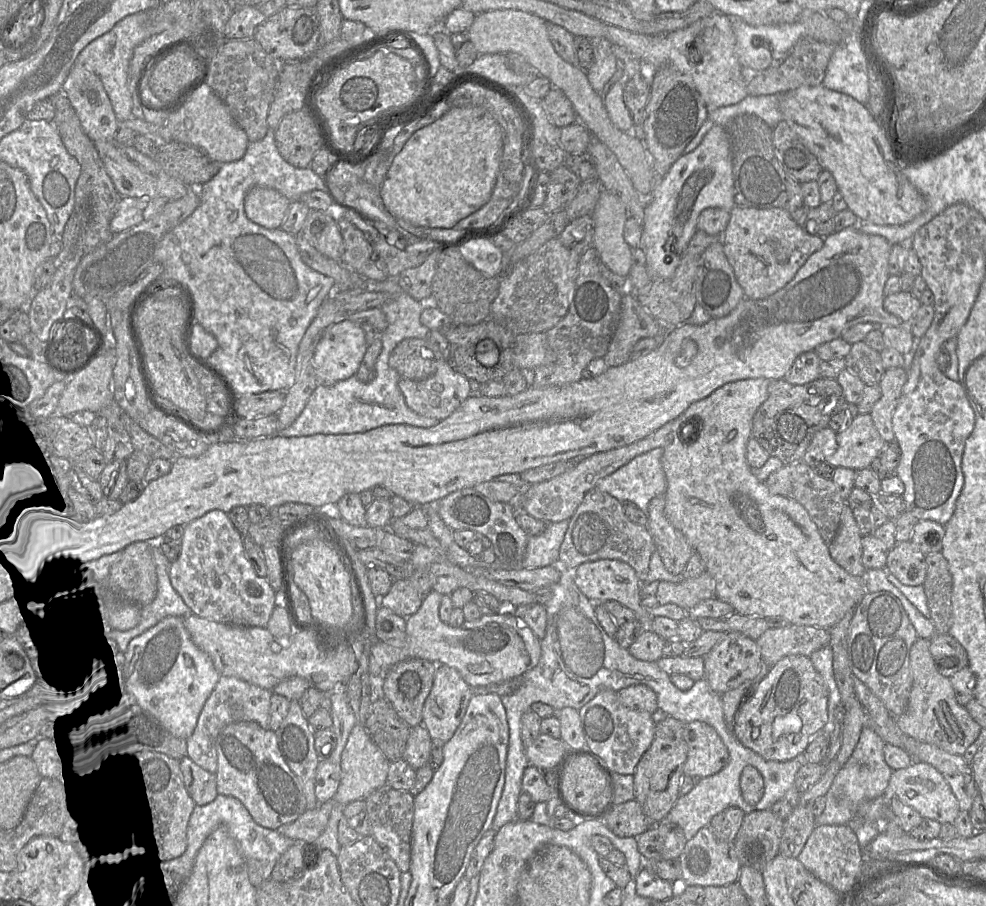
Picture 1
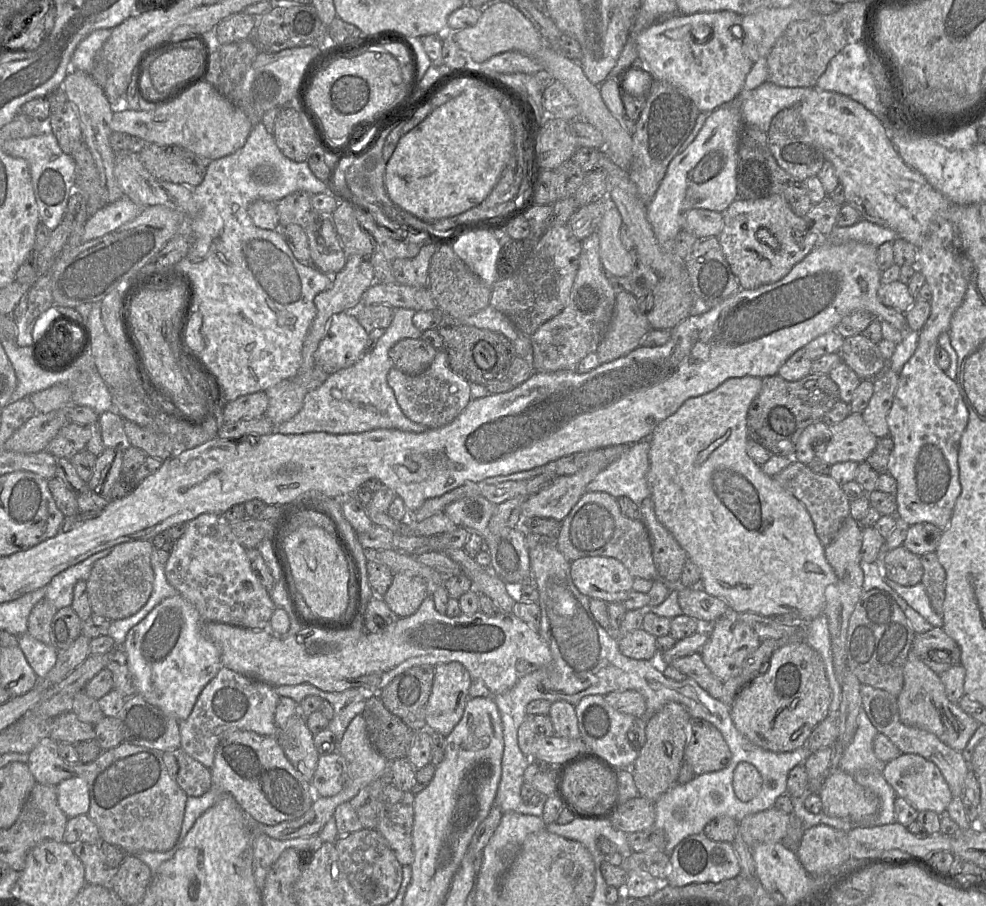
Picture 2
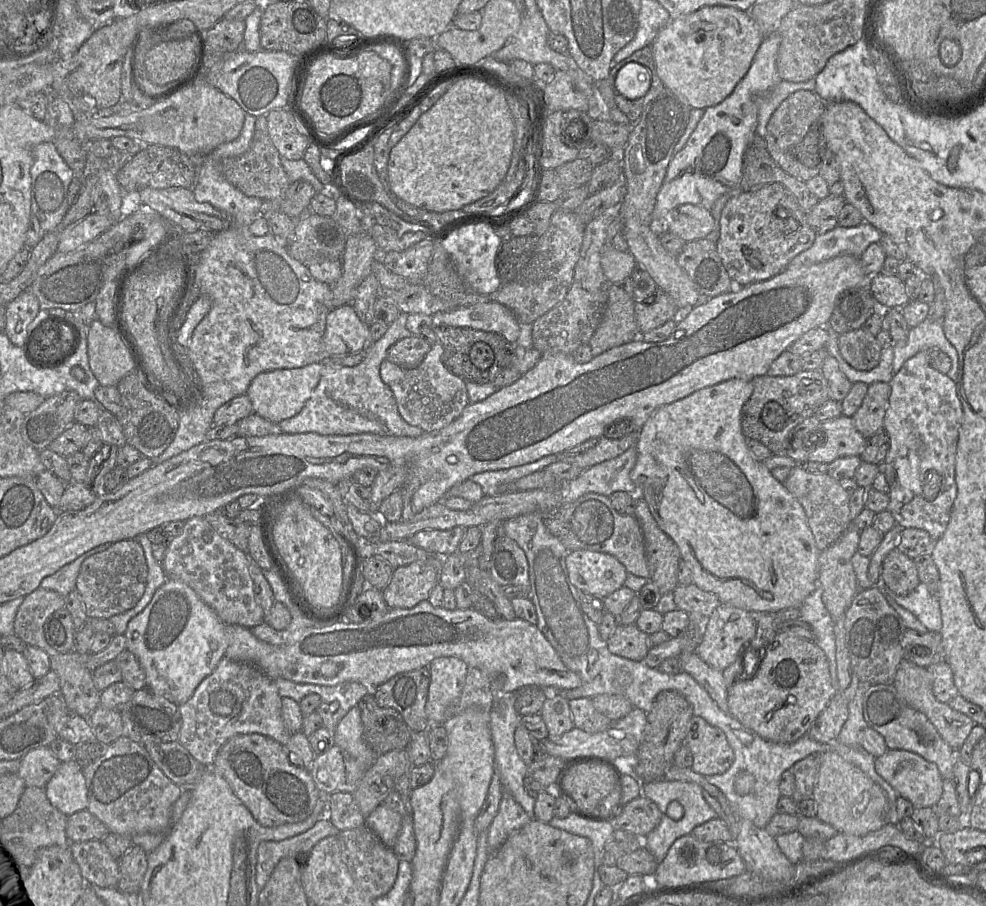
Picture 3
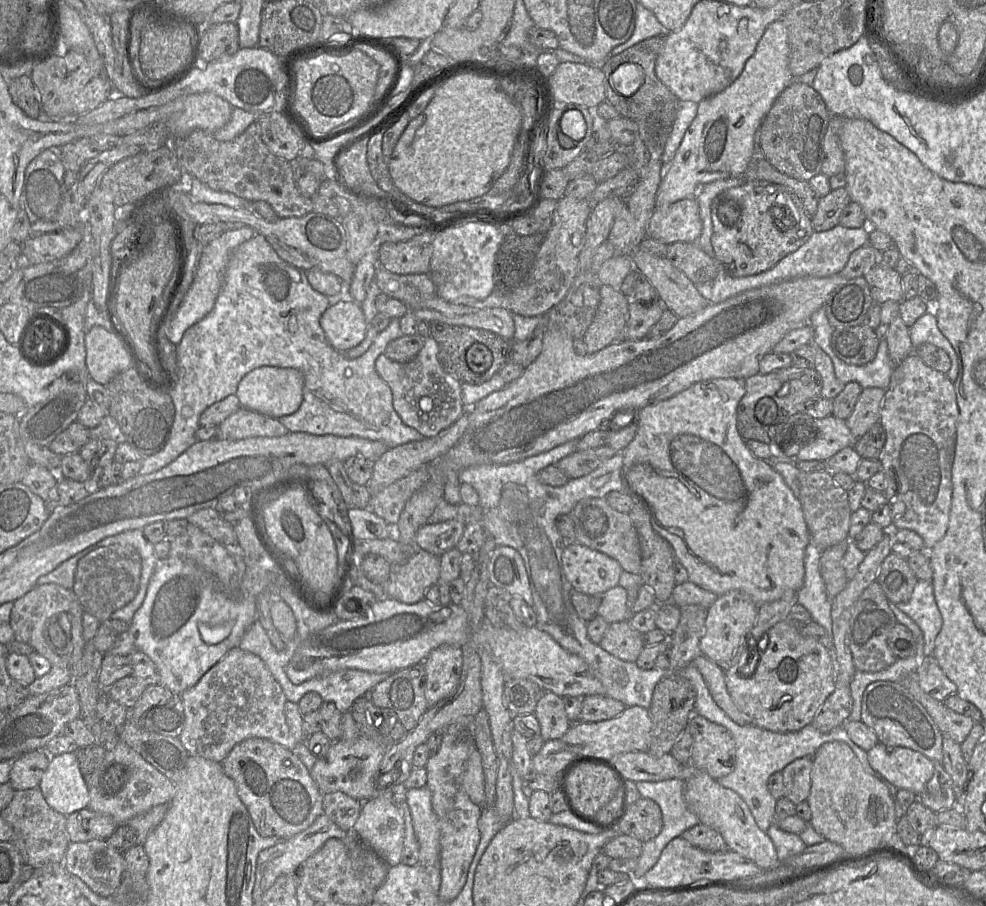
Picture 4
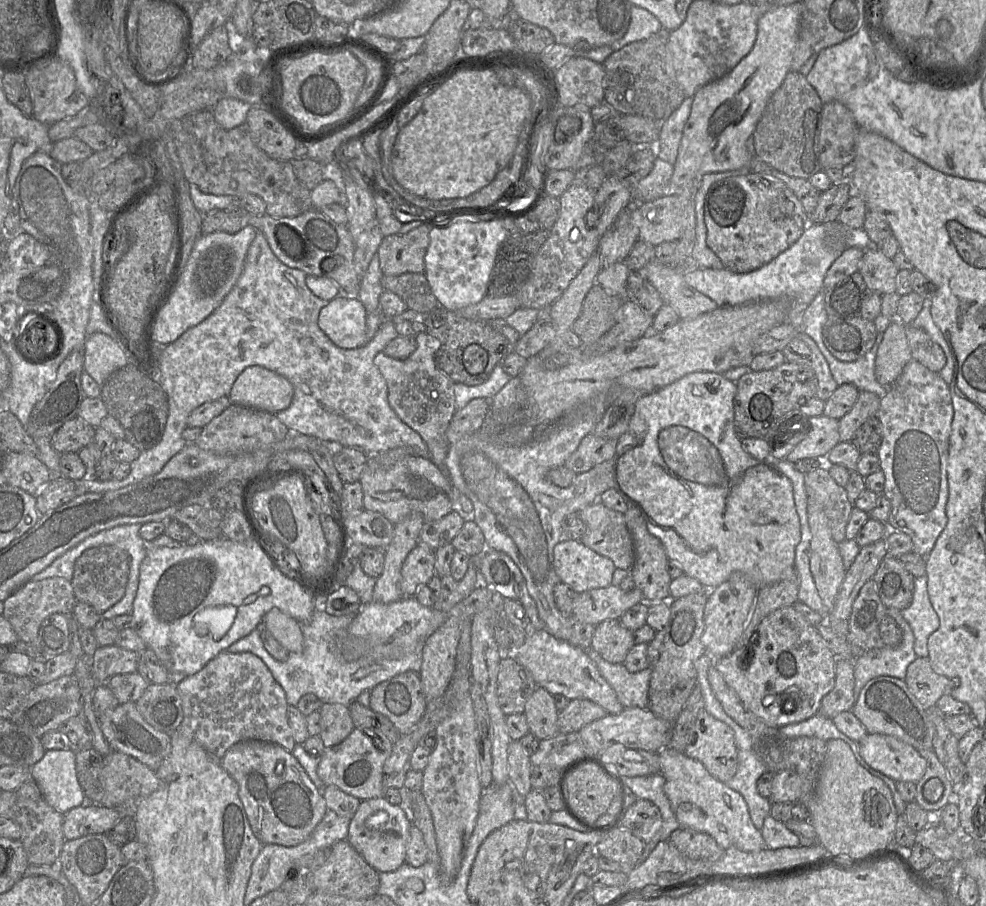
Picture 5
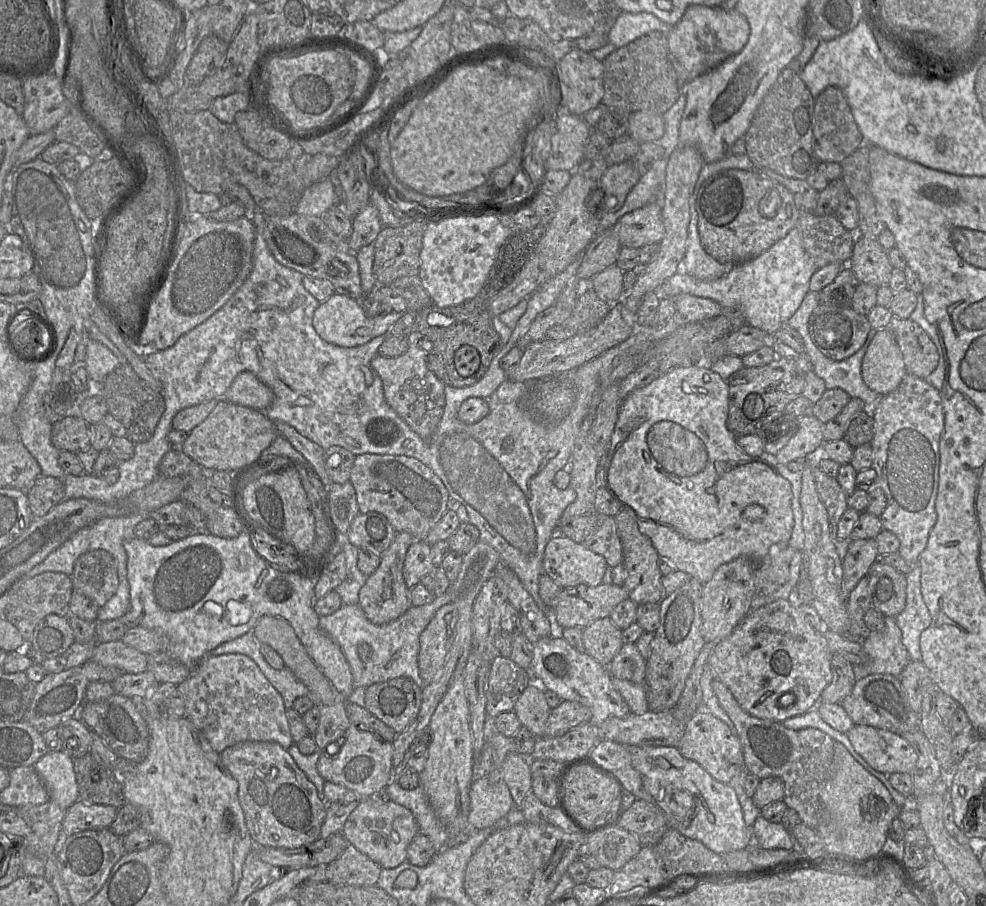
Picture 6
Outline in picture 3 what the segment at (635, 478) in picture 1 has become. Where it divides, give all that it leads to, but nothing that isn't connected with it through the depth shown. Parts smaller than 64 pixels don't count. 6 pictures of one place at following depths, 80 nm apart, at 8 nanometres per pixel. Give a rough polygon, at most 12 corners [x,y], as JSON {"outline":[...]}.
{"outline":[[637,449],[586,469],[559,484],[562,506],[589,493],[618,491],[636,501],[630,478]]}

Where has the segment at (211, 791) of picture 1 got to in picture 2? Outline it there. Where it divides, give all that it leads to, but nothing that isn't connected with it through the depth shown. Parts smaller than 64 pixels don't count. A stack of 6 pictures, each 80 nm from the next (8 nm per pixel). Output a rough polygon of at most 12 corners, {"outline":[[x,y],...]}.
{"outline":[[182,748],[162,754],[189,797],[213,788],[211,769]]}

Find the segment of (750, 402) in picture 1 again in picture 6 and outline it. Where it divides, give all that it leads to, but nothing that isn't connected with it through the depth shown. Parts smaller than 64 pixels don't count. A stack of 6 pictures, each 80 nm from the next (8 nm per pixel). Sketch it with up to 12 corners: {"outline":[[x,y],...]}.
{"outline":[[677,367],[621,402],[606,486],[702,584],[792,536],[729,387]]}

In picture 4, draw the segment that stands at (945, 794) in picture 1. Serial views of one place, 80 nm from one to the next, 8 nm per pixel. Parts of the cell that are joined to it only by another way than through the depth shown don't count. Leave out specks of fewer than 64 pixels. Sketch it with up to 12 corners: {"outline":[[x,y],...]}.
{"outline":[[879,742],[871,767],[898,790],[919,795],[934,762]]}

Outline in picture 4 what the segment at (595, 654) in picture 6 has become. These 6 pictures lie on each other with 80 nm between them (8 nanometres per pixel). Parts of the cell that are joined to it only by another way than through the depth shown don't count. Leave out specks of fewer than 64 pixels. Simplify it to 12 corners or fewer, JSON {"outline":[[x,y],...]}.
{"outline":[[628,620],[610,623],[599,645],[611,655],[635,662],[643,634]]}

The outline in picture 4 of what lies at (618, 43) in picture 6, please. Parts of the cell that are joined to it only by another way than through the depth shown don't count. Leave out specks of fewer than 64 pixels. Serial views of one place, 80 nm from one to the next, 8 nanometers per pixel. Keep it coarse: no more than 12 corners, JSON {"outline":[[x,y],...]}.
{"outline":[[643,5],[636,6],[632,36],[610,52],[616,56],[655,36],[669,35],[656,16]]}

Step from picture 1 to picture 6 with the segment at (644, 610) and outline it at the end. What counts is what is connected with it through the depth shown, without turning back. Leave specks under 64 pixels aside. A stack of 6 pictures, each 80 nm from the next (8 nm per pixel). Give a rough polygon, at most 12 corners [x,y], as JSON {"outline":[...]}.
{"outline":[[553,532],[543,572],[562,588],[597,586],[603,556]]}

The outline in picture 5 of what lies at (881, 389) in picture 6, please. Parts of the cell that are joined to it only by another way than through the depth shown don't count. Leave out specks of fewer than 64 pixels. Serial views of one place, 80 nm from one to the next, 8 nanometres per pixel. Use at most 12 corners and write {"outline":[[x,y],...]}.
{"outline":[[893,319],[878,347],[875,377],[890,387],[912,359],[905,327]]}

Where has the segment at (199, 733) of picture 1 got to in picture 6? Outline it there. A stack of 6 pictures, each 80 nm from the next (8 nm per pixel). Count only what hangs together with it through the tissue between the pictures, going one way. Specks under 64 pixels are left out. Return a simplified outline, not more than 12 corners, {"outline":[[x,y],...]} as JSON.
{"outline":[[207,655],[177,687],[219,754],[294,743],[281,695],[246,655]]}

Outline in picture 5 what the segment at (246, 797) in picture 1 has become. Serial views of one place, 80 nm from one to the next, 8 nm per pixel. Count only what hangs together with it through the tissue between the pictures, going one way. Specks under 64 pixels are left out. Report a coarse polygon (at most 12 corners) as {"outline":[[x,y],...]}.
{"outline":[[245,740],[223,768],[254,835],[296,846],[327,812],[293,754]]}

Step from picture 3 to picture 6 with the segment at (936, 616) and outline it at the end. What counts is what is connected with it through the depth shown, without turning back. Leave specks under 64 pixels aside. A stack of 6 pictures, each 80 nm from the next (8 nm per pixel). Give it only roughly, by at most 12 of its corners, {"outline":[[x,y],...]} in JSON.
{"outline":[[920,567],[906,575],[905,608],[895,618],[911,661],[931,624]]}

